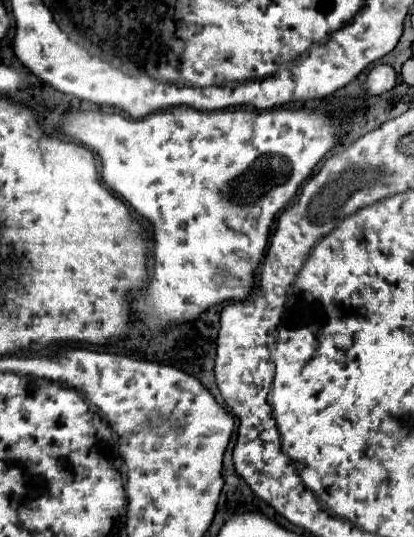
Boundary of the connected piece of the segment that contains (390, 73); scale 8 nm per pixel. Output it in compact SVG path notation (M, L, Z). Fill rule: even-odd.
M377 64L369 70L365 80L365 92L369 96L379 96L395 86L395 70L387 64Z

